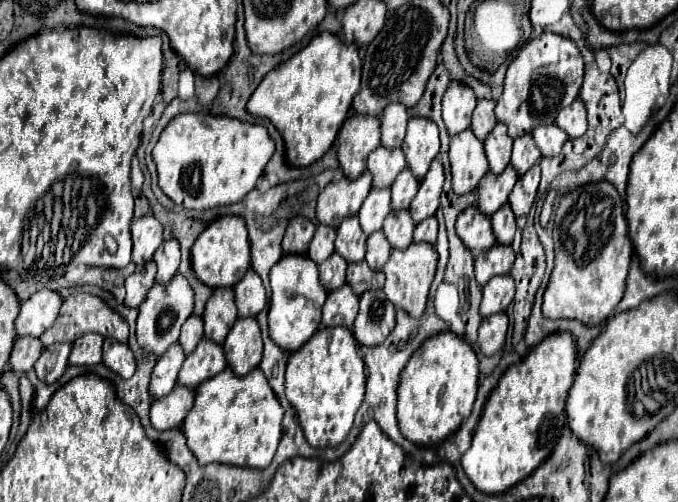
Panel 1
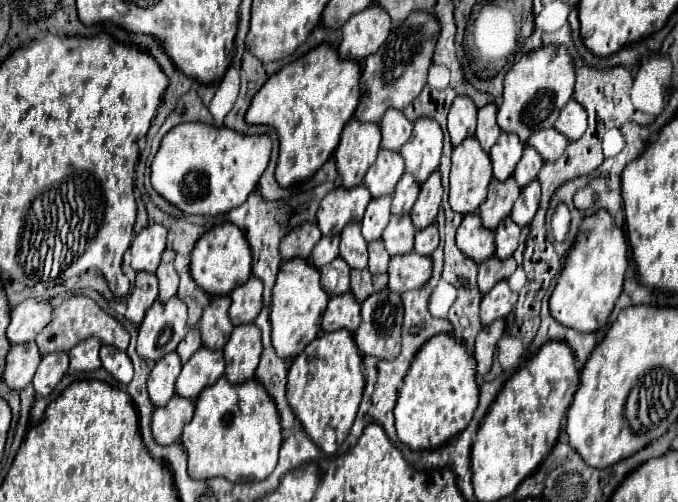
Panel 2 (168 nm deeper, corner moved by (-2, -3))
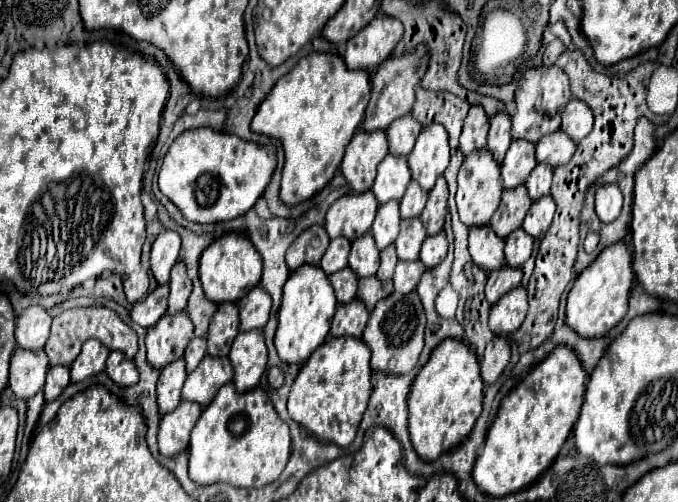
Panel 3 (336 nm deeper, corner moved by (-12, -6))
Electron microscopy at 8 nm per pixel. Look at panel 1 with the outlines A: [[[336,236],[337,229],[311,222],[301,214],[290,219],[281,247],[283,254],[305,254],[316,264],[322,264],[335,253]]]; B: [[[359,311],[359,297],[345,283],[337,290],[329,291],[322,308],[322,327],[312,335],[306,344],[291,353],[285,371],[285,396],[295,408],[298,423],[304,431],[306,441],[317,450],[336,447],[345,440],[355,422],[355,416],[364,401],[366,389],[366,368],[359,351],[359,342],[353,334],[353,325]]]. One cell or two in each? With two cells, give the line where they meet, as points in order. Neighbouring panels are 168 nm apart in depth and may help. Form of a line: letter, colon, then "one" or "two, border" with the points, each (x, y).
A: two, border (317, 224), (309, 241), (307, 254)
B: two, border (322, 326), (344, 326), (352, 329)

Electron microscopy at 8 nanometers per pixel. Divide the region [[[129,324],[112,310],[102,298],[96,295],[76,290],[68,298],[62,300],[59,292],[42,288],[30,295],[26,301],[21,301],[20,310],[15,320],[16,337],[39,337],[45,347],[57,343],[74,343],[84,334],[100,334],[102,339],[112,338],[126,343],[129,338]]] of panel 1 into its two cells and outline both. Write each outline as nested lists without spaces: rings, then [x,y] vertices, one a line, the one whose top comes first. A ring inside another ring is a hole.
[[[42,288],[21,301],[20,310],[15,320],[16,337],[39,337],[44,330],[52,327],[58,317],[62,298],[59,292]]]
[[[76,290],[74,294],[70,294],[68,298],[62,301],[58,317],[52,324],[52,327],[47,328],[39,336],[40,342],[45,347],[52,346],[57,343],[74,343],[80,336],[84,334],[95,333],[100,334],[102,339],[112,338],[120,342],[126,343],[129,338],[129,324],[126,320],[112,310],[102,298],[96,295],[85,293],[85,291]]]

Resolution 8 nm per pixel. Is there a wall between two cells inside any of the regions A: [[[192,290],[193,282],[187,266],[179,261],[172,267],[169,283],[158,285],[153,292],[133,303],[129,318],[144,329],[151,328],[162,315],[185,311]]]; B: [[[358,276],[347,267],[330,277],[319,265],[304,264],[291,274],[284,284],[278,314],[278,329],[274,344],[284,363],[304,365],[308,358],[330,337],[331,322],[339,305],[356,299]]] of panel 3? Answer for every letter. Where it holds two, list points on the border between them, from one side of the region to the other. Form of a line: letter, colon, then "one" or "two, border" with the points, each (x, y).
A: two, border (168, 284), (167, 299), (165, 313)
B: two, border (329, 277), (328, 280), (339, 304)

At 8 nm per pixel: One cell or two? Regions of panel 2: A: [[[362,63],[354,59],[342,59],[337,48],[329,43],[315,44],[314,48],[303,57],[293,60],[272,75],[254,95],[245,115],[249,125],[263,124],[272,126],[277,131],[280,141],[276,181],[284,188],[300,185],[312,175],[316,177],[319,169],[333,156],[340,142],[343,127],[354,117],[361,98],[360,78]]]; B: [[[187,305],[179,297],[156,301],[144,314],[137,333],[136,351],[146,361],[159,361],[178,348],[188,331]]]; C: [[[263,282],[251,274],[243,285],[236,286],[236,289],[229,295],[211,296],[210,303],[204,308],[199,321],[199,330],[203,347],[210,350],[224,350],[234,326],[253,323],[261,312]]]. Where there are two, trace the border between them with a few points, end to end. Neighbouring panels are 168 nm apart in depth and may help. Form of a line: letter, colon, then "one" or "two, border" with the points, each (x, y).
A: one
B: one
C: two, border (229, 295), (230, 306), (228, 316), (235, 325)

